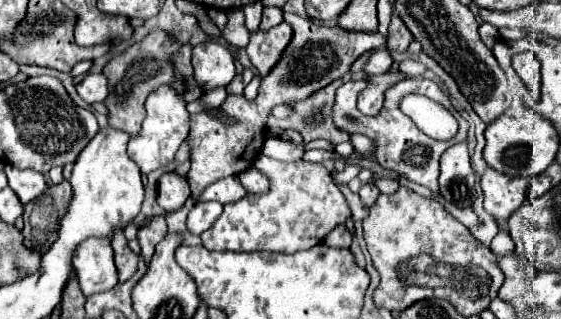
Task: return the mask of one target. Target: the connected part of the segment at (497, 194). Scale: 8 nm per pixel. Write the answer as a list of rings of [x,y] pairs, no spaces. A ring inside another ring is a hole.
[[[487,167],[481,177],[481,189],[485,195],[485,211],[499,223],[505,223],[507,217],[525,201],[527,179],[507,177],[505,173]]]

